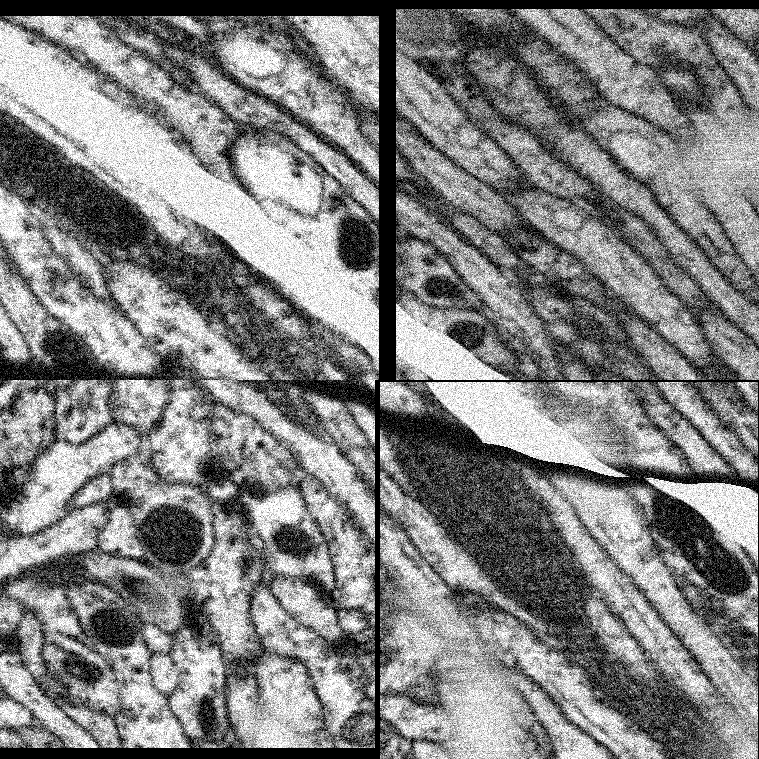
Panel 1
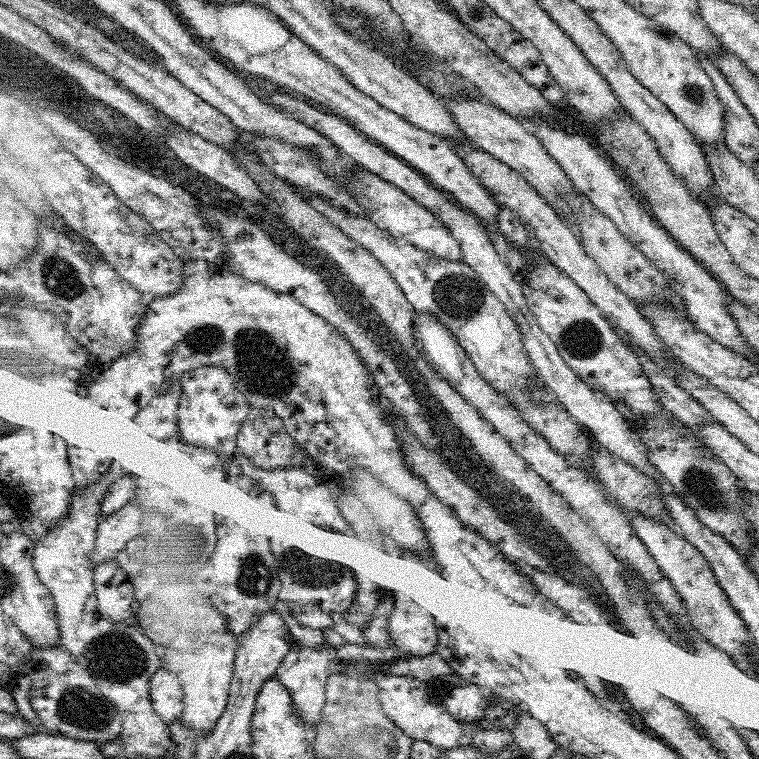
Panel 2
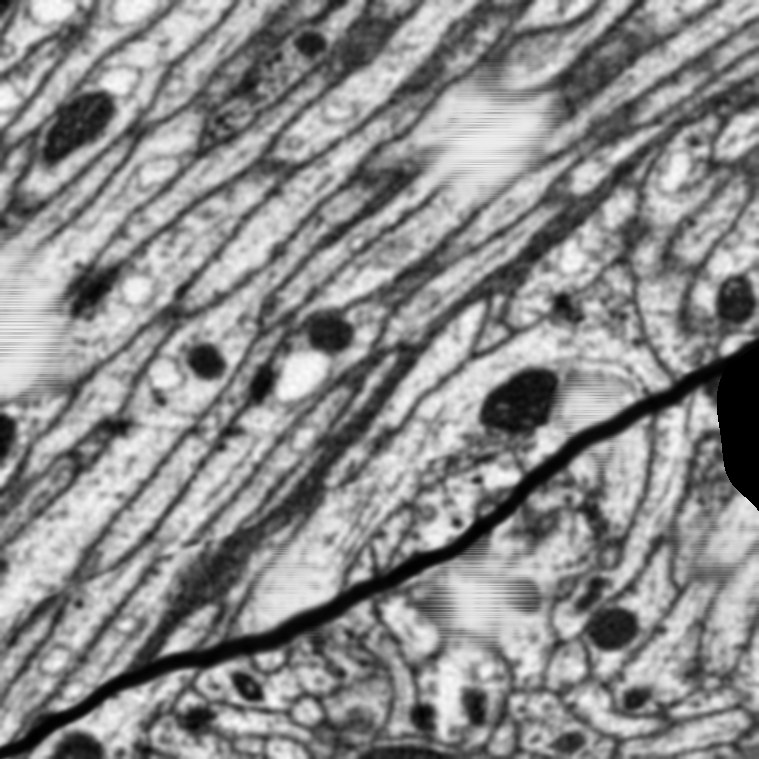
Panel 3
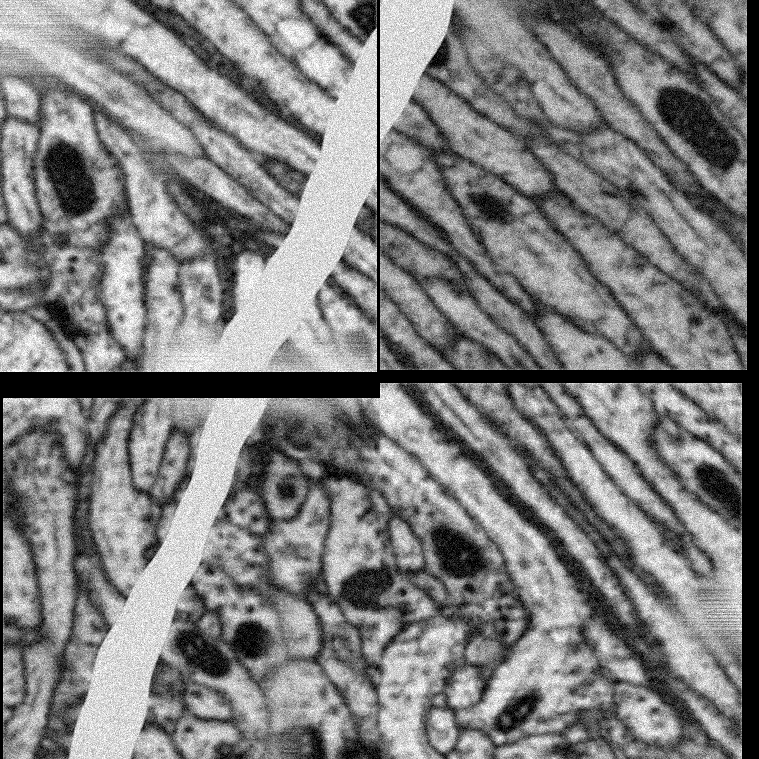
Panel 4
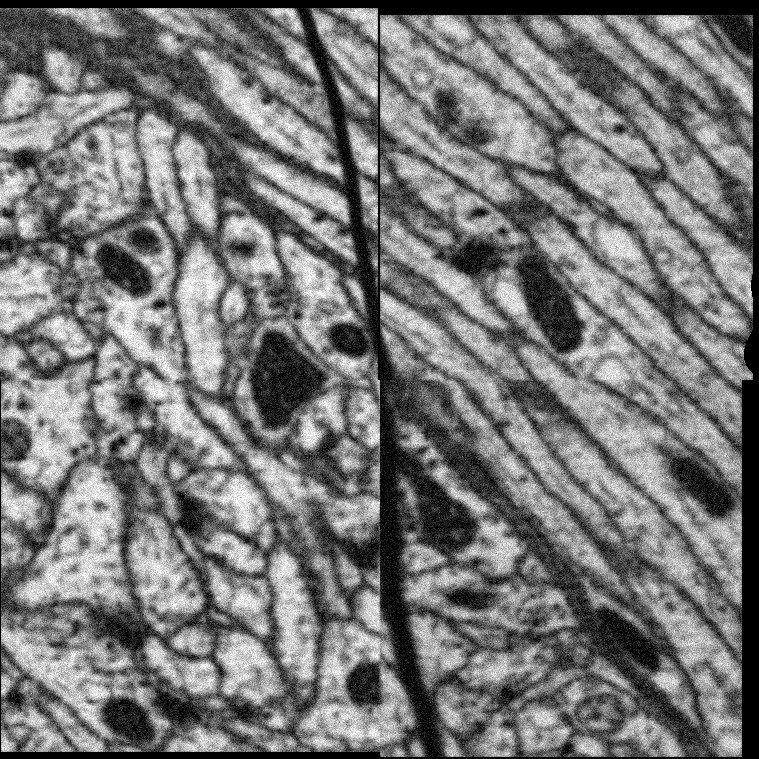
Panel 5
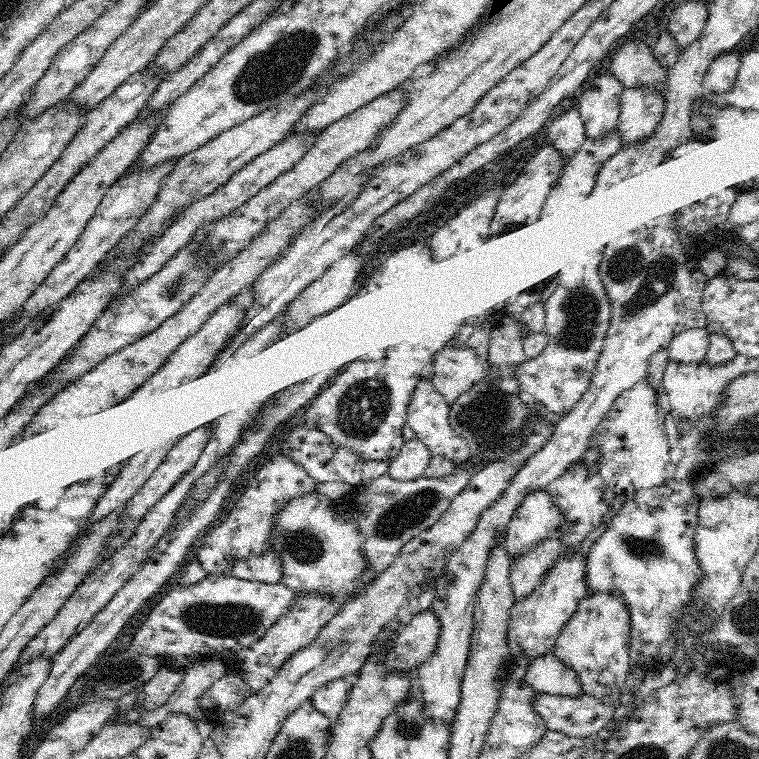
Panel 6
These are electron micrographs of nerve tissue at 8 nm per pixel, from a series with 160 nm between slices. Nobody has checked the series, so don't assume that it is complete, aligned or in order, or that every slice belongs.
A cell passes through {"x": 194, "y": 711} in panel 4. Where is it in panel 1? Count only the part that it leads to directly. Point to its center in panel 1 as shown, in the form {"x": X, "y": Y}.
{"x": 165, "y": 672}

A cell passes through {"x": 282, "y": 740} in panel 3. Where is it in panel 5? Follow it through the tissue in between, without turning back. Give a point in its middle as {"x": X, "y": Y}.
{"x": 440, "y": 651}

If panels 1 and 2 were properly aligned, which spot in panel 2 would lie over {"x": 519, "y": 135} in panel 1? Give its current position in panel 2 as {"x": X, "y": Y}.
{"x": 510, "y": 92}

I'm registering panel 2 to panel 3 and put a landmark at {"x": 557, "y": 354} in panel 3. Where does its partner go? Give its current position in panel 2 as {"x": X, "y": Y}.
{"x": 235, "y": 315}

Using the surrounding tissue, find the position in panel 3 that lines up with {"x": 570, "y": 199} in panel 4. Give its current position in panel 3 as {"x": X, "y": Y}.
{"x": 193, "y": 216}

